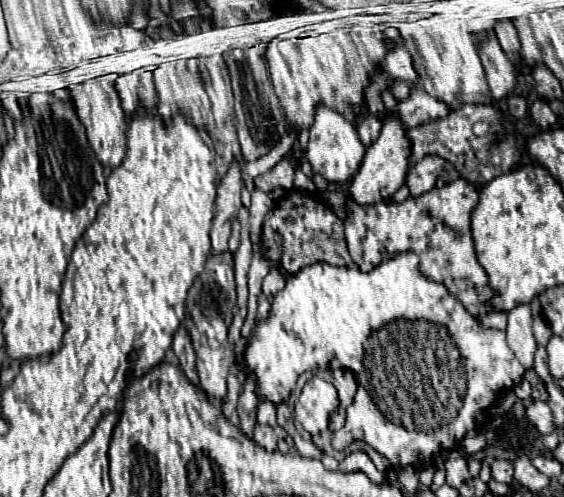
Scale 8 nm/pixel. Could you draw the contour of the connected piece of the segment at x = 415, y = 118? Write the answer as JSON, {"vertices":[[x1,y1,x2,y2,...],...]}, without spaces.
{"vertices":[[414,88,412,94,398,104,396,110,386,110,386,115,398,114,406,129,418,124,426,124,438,118,444,118,450,112,450,106,426,94,424,88]]}

